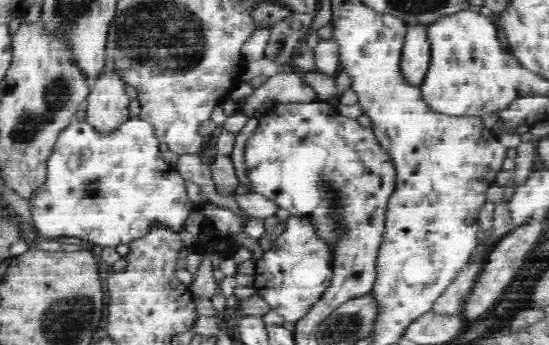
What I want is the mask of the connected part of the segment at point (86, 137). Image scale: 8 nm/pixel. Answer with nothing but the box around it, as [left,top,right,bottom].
[26,115,195,247]

